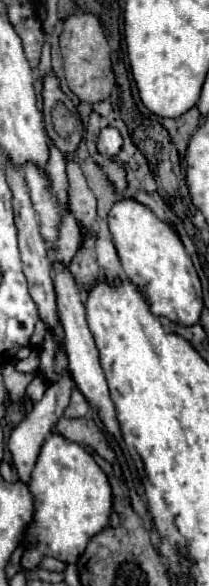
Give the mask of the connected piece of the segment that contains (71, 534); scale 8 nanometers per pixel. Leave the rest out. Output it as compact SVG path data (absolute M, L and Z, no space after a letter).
M51 433L41 447L29 491L35 497L35 517L27 529L27 551L21 559L23 569L37 567L45 555L63 563L75 563L89 539L109 525L113 503L105 473L79 443L63 439L57 433Z

